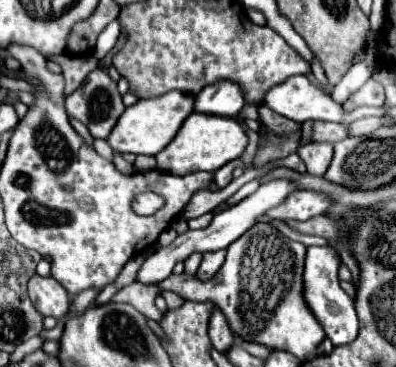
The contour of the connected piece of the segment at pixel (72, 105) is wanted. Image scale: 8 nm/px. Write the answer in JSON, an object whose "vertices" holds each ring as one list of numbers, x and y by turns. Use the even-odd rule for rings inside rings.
{"vertices":[[91,71,81,87,67,95,65,107,67,115,79,119,95,139,105,139,125,111,117,83,107,71]]}

